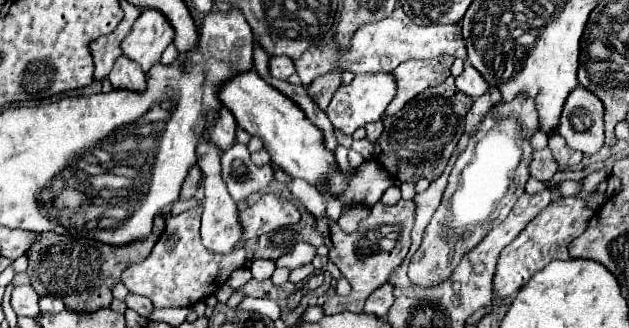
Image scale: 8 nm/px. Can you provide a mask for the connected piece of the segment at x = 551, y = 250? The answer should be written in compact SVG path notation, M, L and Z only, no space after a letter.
M605 168L595 170L587 176L583 176L579 180L581 190L575 196L559 196L555 198L547 208L543 208L529 224L527 228L509 244L505 246L505 250L499 256L497 262L497 270L495 270L495 278L493 278L493 286L499 294L499 298L507 298L511 296L517 288L525 286L527 280L543 266L547 266L551 260L559 258L559 260L567 260L569 252L567 246L571 244L571 240L575 240L579 234L583 234L583 230L587 228L587 222L593 218L593 210L587 206L587 198L593 194L593 190L597 190L597 186L601 182L605 182L609 178L609 172Z

